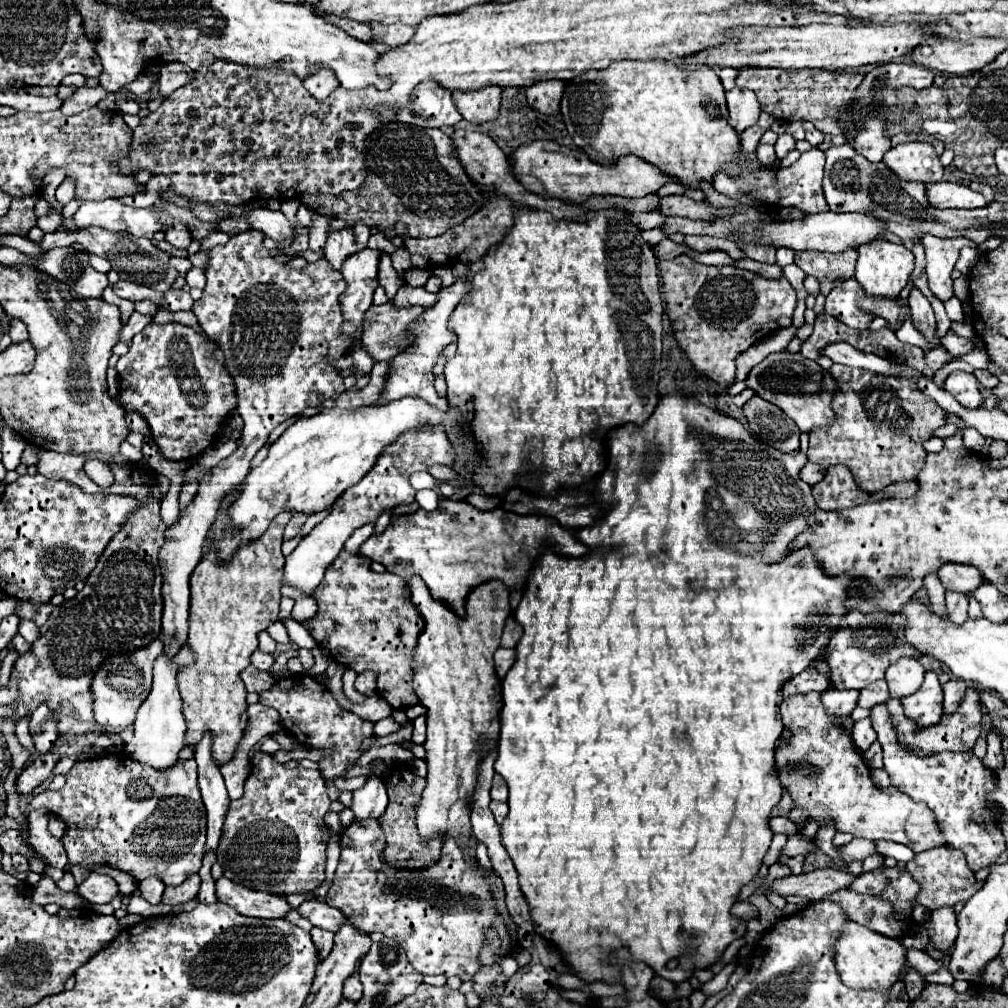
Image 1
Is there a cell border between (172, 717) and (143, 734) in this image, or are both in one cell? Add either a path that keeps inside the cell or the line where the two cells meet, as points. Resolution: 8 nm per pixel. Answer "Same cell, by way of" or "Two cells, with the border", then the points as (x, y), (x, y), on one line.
Same cell, by way of (158, 725)

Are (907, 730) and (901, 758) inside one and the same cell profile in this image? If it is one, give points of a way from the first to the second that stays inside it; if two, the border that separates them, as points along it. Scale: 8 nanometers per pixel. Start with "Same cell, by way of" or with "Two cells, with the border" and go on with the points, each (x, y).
Two cells, with the border (886, 703), (900, 744), (914, 752), (914, 754), (926, 757), (947, 751), (972, 751)

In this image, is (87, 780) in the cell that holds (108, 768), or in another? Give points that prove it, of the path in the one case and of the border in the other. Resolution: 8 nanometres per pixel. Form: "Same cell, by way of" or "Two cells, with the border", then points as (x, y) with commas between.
Same cell, by way of (100, 777)

